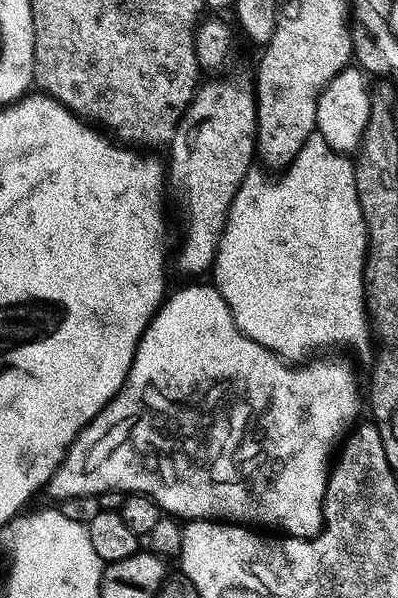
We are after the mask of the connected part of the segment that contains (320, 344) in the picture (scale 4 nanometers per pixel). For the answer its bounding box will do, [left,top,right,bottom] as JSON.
[211,134,371,362]

